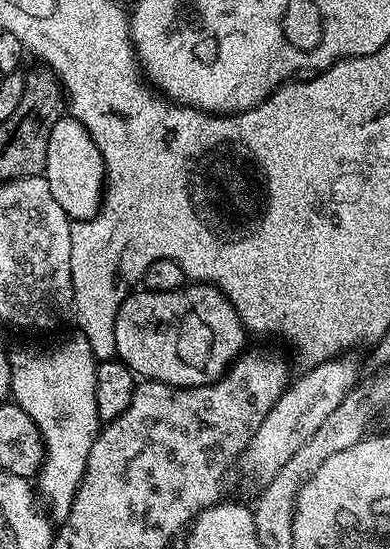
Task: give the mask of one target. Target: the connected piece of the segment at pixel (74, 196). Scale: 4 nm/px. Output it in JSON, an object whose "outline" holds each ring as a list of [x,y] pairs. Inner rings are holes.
{"outline":[[[61,117],[50,133],[50,145],[46,149],[44,180],[50,185],[50,193],[58,200],[58,205],[73,221],[92,219],[100,212],[102,184],[105,182],[104,162],[98,153],[98,145],[90,137],[88,130],[71,117]]]}

